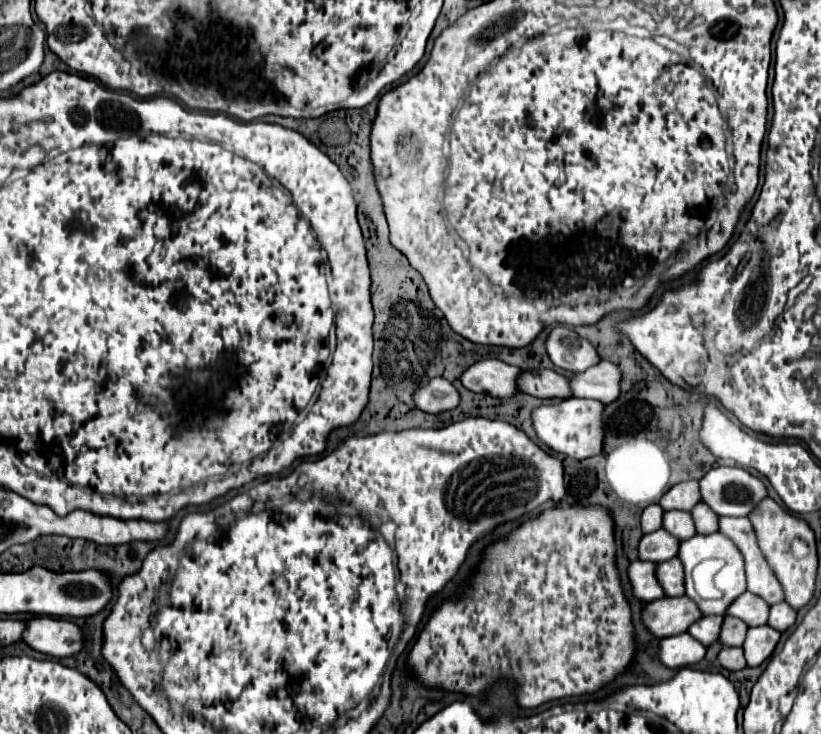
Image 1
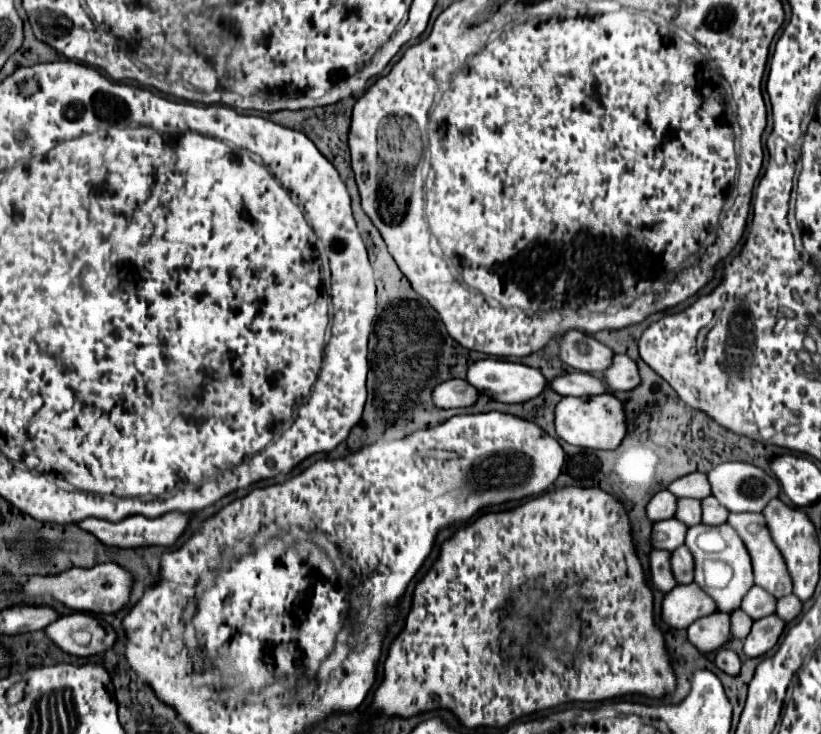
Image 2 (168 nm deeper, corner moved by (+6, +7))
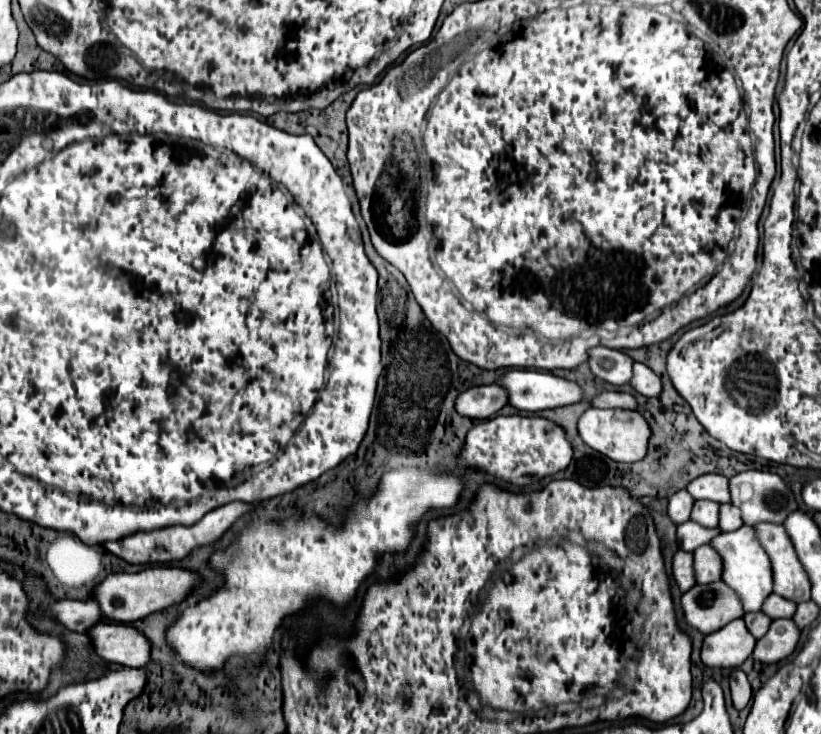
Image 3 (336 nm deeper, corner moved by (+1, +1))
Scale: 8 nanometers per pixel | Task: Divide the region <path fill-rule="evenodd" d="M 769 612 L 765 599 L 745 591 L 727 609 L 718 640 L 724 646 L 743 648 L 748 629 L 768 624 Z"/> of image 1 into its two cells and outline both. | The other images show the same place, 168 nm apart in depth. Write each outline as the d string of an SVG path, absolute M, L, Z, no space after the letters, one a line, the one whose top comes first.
M745 591L733 600L733 603L727 609L726 615L738 617L749 628L753 628L768 624L769 612L770 605L765 602L765 599L754 595L750 591Z
M726 615L718 640L724 646L743 648L748 629L748 625L742 619Z

